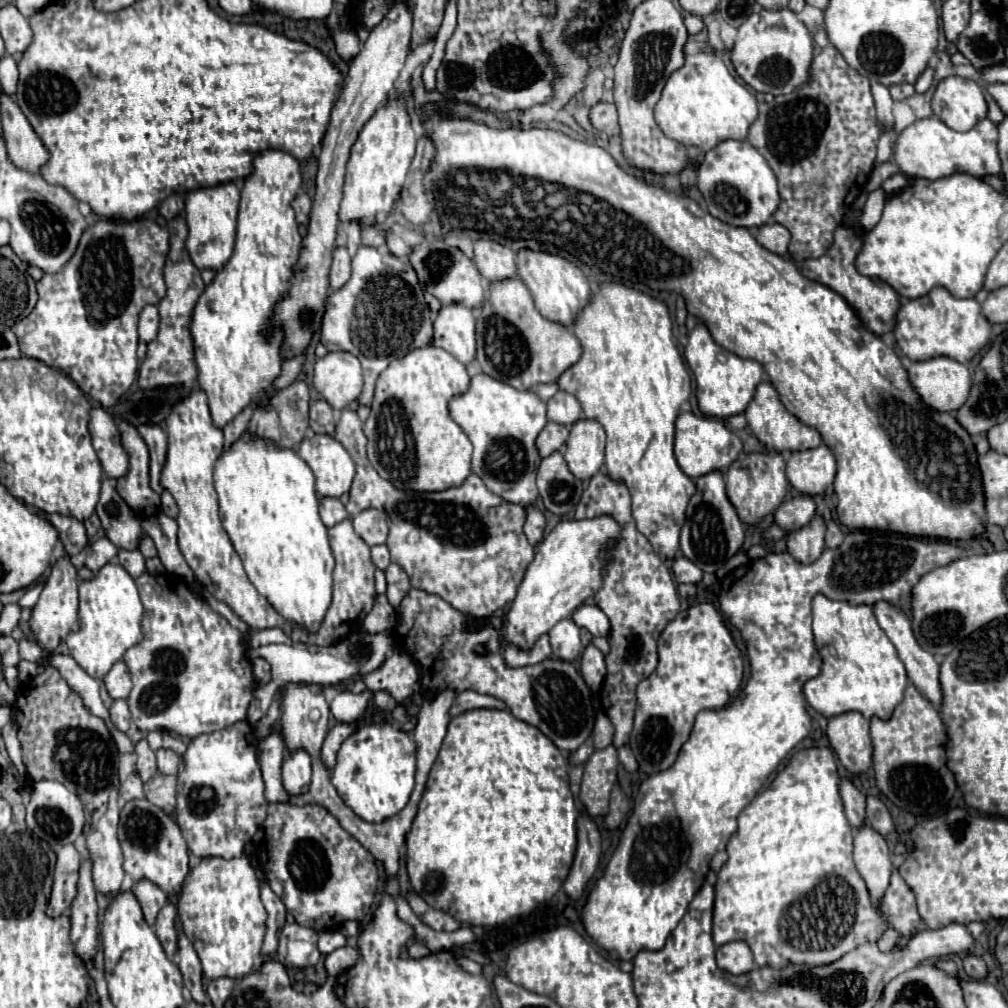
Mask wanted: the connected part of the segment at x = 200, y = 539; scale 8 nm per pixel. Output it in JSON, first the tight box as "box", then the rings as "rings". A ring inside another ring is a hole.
{"box":[162,390,286,630],"rings":[[[194,390],[184,396],[166,418],[168,434],[168,458],[162,470],[162,486],[174,496],[178,504],[178,542],[188,566],[192,568],[196,580],[220,602],[228,604],[234,614],[244,620],[252,630],[262,628],[286,628],[286,620],[268,604],[264,596],[250,584],[242,560],[236,554],[222,522],[218,516],[218,496],[212,482],[214,462],[224,448],[224,436],[218,426],[214,426],[208,410],[208,400],[202,390]]]}

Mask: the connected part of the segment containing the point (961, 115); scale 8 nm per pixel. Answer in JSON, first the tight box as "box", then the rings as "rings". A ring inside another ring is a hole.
{"box":[932,76,988,132],"rings":[[[948,76],[936,86],[932,110],[946,126],[964,132],[986,118],[988,106],[984,90],[974,80]]]}

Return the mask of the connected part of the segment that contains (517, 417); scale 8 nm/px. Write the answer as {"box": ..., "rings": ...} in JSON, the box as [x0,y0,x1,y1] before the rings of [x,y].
{"box":[450,374,546,506],"rings":[[[476,374],[464,394],[450,400],[452,420],[468,434],[474,454],[472,470],[484,480],[488,490],[508,502],[528,506],[538,498],[536,470],[540,454],[536,450],[536,436],[546,426],[546,402],[534,390],[516,390],[488,374]]]}

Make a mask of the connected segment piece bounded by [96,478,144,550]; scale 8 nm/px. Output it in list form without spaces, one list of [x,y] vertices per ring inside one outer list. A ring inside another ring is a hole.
[[[110,478],[102,480],[96,514],[102,522],[106,538],[114,546],[122,550],[134,550],[140,546],[140,540],[144,536],[140,518],[130,510],[130,506],[116,492],[116,480]]]

